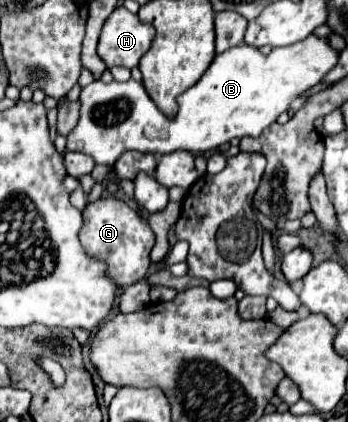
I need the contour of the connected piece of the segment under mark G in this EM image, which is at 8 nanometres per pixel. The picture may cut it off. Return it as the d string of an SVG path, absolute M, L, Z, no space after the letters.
M101 197L87 203L83 209L83 227L79 231L79 241L89 257L107 263L107 275L119 285L129 287L141 281L149 269L149 253L155 245L155 233L145 219L137 215L125 201L117 197Z

